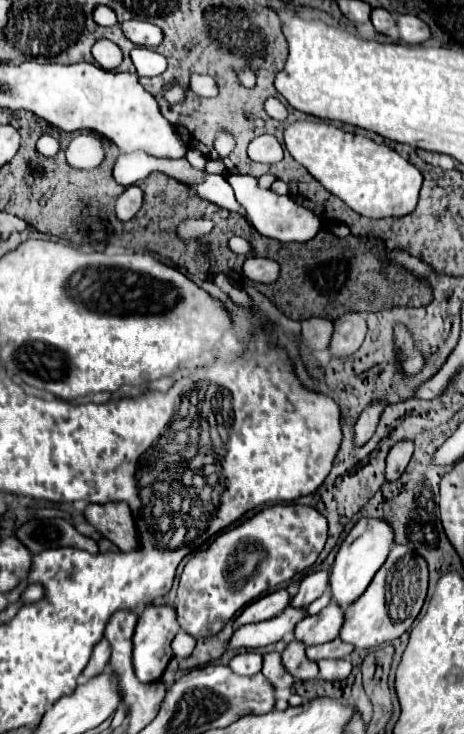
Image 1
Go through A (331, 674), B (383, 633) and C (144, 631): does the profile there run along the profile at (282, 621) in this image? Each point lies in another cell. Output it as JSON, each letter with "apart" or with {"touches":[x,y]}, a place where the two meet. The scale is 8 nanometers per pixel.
{"A":"apart","B":"apart","C":"apart"}

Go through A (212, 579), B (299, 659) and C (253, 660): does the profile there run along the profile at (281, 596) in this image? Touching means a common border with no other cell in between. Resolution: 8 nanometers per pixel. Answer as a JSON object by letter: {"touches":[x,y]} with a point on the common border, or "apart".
{"A":{"touches":[256,599]},"B":"apart","C":"apart"}

